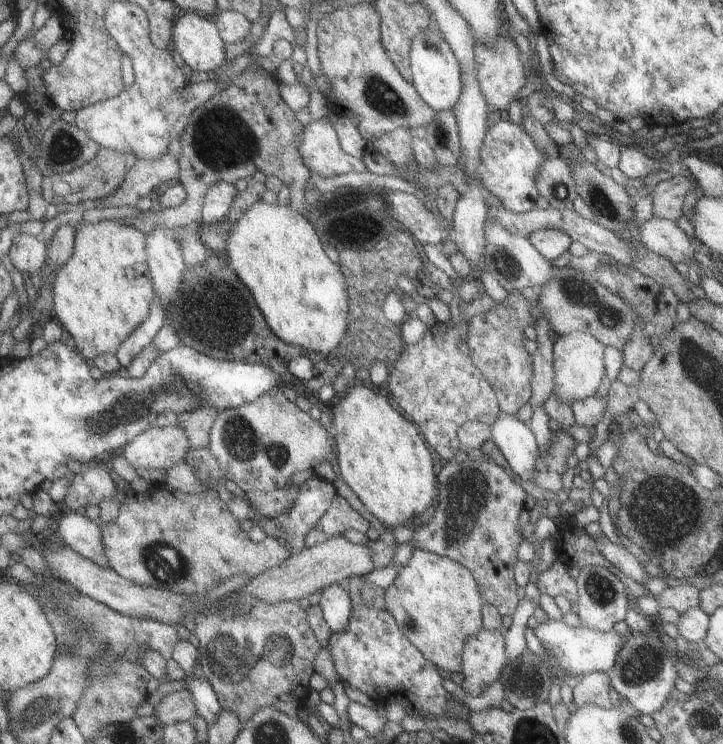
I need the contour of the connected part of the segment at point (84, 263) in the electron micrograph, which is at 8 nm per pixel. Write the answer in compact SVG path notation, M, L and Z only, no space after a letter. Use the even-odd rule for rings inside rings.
M118 219L84 222L77 228L74 256L54 280L54 317L76 341L76 349L92 362L100 354L117 354L130 334L150 318L156 300L147 235Z

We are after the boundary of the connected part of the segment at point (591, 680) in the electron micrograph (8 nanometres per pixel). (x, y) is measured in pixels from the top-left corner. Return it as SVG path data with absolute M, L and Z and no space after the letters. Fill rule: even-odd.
M591 671L580 675L572 688L574 707L594 704L601 708L612 708L610 685L611 679L606 671Z

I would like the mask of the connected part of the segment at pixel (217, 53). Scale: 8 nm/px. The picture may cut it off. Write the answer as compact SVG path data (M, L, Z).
M187 12L175 27L176 52L194 71L217 72L226 64L226 42L214 18Z

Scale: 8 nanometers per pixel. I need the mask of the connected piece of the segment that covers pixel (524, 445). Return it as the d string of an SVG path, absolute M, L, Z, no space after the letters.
M501 412L490 424L490 439L520 478L530 482L534 480L539 445L527 423Z

